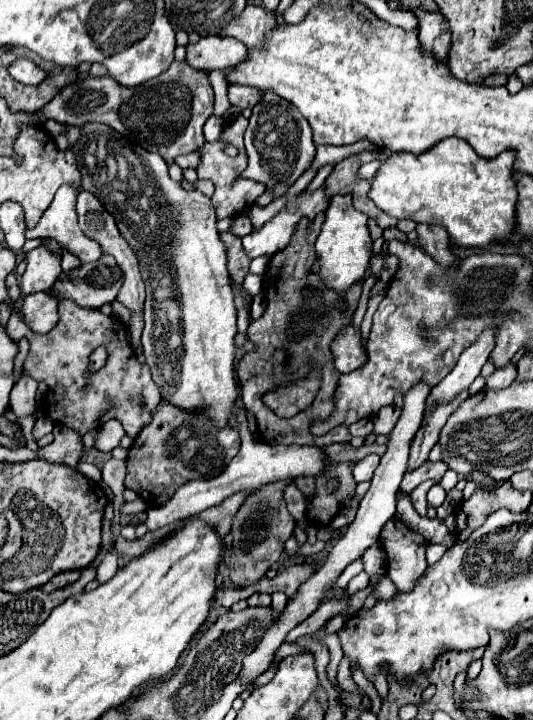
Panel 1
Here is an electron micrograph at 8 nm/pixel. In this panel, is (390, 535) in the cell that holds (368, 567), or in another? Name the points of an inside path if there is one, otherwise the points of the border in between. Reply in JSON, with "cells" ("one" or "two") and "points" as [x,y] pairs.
{"cells":"two","points":[[380,541],[380,545],[383,546],[383,548],[385,549],[385,554],[387,554],[386,575]]}

